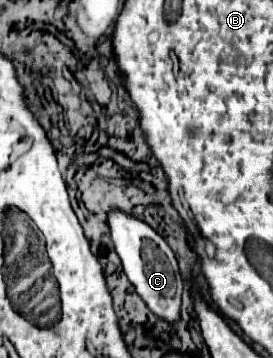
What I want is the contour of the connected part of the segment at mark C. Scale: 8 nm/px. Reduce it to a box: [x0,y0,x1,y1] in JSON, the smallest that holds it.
[108,211,184,325]

